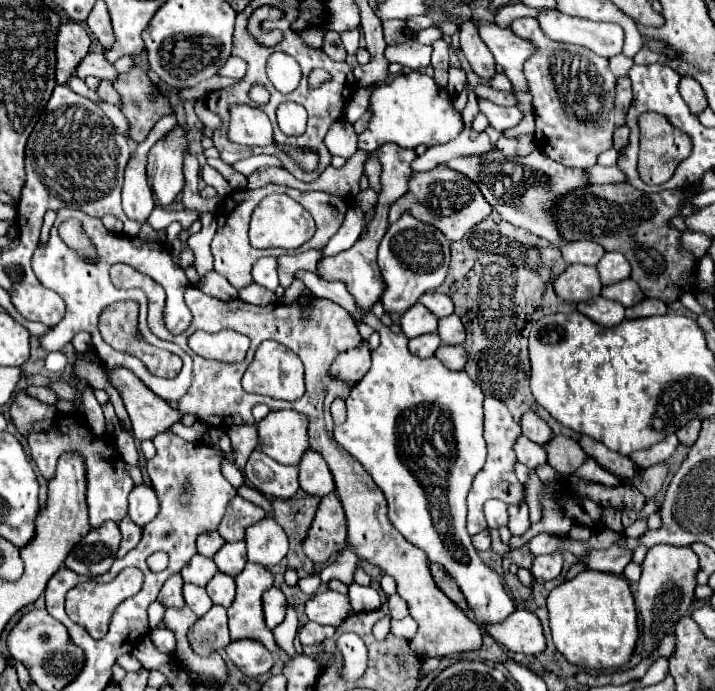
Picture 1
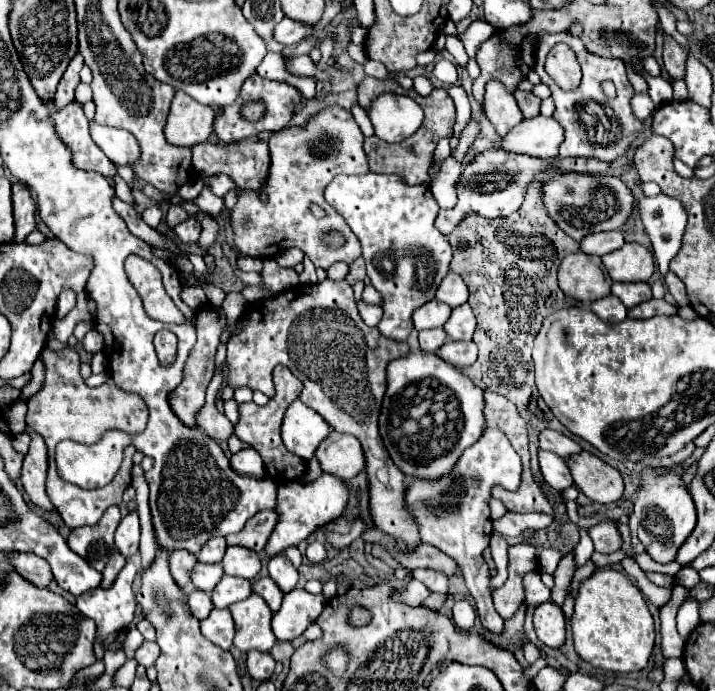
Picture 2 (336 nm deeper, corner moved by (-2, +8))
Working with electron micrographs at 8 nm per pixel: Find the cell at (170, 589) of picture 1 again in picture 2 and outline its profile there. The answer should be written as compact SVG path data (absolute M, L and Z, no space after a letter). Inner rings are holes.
M175 550L169 554L169 566L171 566L171 574L175 578L175 582L181 586L181 588L187 588L189 586L189 578L191 578L191 570L195 568L197 564L197 556L187 550Z

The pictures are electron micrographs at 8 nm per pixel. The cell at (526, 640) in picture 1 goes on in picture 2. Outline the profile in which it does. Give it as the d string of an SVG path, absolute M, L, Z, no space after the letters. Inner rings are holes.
M545 602L535 608L535 632L539 640L549 648L561 648L565 642L565 616L563 610L553 604Z

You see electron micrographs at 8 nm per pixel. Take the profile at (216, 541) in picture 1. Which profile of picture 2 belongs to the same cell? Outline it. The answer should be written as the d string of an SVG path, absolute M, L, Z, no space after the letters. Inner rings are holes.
M215 536L215 538L211 538L211 540L201 548L201 552L197 554L197 560L199 560L199 562L205 562L205 564L217 564L217 562L221 562L225 550L227 550L225 538L223 538L223 536Z

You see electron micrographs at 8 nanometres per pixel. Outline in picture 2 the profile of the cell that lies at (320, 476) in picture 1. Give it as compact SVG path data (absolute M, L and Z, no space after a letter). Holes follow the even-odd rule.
M331 430L331 434L321 442L315 456L319 458L323 472L335 474L343 480L355 478L365 468L365 456L359 440L335 430Z

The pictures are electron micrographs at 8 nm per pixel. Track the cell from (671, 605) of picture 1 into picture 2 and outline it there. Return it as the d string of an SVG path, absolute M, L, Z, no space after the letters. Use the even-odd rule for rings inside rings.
M657 466L645 468L641 472L641 488L635 500L635 516L639 518L639 540L651 554L651 558L659 564L667 564L675 560L677 550L685 542L685 538L693 532L697 522L697 512L689 488L683 482L683 476L673 466Z

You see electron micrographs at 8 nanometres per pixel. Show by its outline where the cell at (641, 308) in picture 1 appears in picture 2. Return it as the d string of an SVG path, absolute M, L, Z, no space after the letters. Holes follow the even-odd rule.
M647 300L635 308L629 310L629 318L653 318L657 314L663 314L663 316L675 316L677 314L677 308L673 308L669 302L665 300Z

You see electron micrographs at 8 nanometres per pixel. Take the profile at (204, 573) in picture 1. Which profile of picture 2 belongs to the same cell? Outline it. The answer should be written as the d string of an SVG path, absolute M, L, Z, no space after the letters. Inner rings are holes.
M197 562L197 566L193 568L191 574L191 582L197 590L203 592L213 592L213 588L217 586L217 582L223 578L223 568L221 564L201 564Z

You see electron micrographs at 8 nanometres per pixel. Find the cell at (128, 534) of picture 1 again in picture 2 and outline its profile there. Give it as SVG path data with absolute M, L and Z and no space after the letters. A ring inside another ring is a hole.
M115 550L115 552L111 554L111 558L109 558L105 570L103 570L103 582L101 582L101 588L109 588L109 586L115 582L117 574L119 574L119 570L121 570L123 566L125 566L125 558Z

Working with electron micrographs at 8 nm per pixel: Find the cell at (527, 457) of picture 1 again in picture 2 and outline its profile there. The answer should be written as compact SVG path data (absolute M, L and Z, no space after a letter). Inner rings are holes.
M539 450L539 464L541 464L543 478L551 488L563 492L569 486L573 486L573 476L571 476L569 466L565 464L563 458L559 458L559 456L551 454L551 452Z

